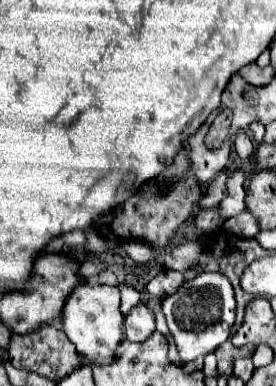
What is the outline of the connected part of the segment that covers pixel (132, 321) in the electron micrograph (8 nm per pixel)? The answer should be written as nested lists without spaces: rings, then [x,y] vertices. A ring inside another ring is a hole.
[[[141,302],[125,316],[125,336],[129,342],[145,342],[155,332],[155,314]]]

